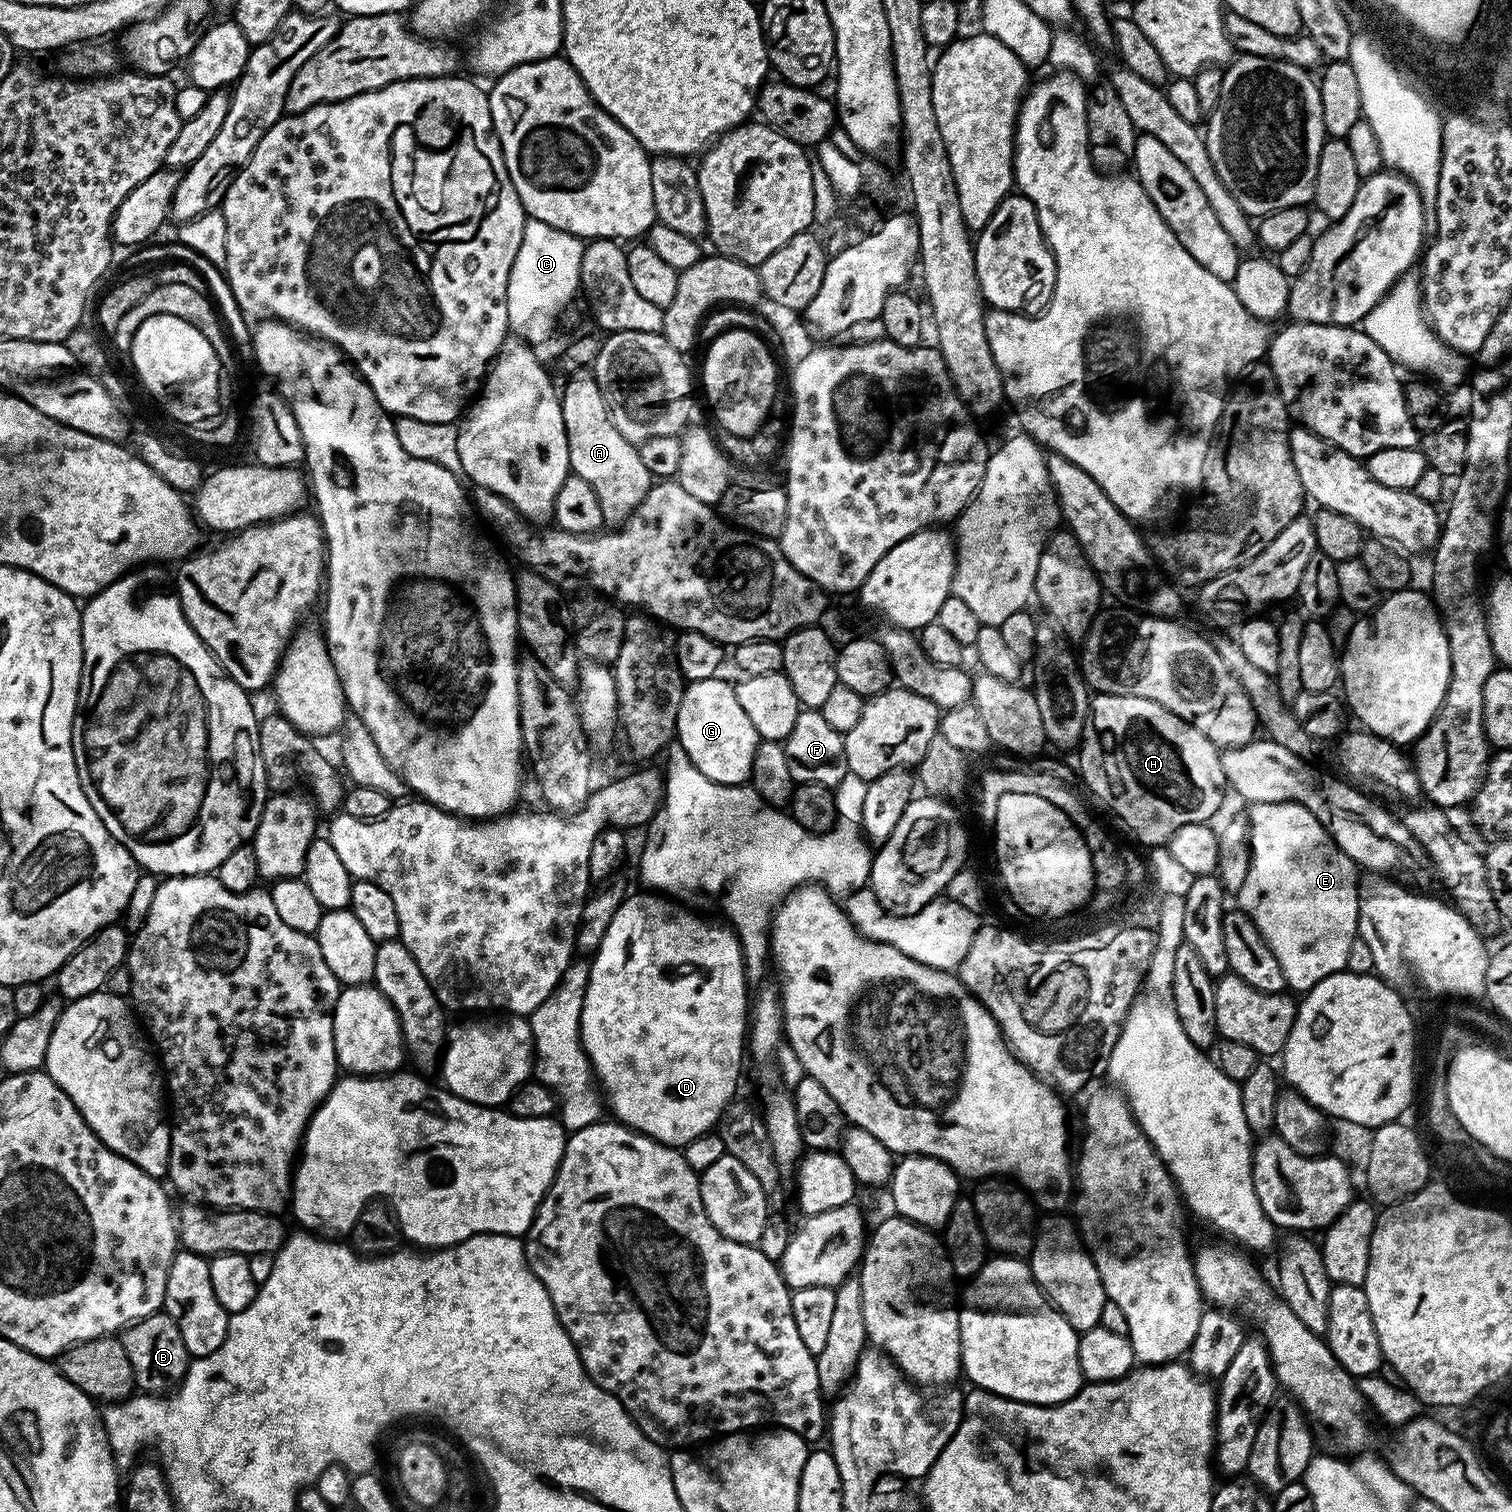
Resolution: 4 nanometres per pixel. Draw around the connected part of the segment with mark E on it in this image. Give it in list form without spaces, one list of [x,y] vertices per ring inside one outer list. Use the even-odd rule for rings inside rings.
[[[1294,803],[1253,804],[1246,813],[1251,824],[1248,840],[1252,860],[1249,873],[1238,893],[1238,908],[1251,918],[1254,926],[1258,926],[1274,958],[1278,958],[1285,985],[1289,989],[1297,988],[1297,993],[1303,994],[1322,982],[1322,978],[1330,978],[1330,974],[1346,969],[1350,942],[1358,938],[1358,866],[1336,845],[1322,822],[1318,822],[1318,818],[1314,818],[1306,806]]]

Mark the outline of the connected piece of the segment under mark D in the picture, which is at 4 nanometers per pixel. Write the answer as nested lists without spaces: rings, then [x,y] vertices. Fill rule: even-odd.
[[[644,894],[648,896],[629,895],[627,899],[618,906],[614,918],[610,921],[610,926],[606,930],[605,937],[597,946],[594,955],[590,960],[588,970],[588,985],[586,986],[586,998],[582,1002],[582,1018],[580,1019],[580,1041],[584,1047],[584,1053],[588,1056],[589,1062],[592,1064],[592,1075],[598,1081],[599,1087],[602,1089],[603,1099],[606,1101],[606,1108],[609,1113],[613,1112],[615,1119],[621,1124],[625,1124],[627,1128],[632,1128],[636,1132],[640,1132],[644,1136],[654,1138],[660,1144],[669,1144],[671,1148],[683,1149],[684,1145],[694,1142],[694,1138],[698,1138],[702,1134],[713,1131],[719,1125],[720,1115],[732,1103],[737,1095],[736,1083],[740,1080],[740,1067],[743,1066],[744,1060],[746,1064],[746,1037],[748,1035],[748,1025],[750,1023],[750,985],[746,975],[744,966],[744,951],[740,948],[740,940],[737,938],[735,931],[731,927],[719,928],[716,924],[711,924],[708,920],[703,920],[700,916],[695,916],[688,908],[683,908],[683,903],[677,902],[672,898],[665,898],[660,894]]]

